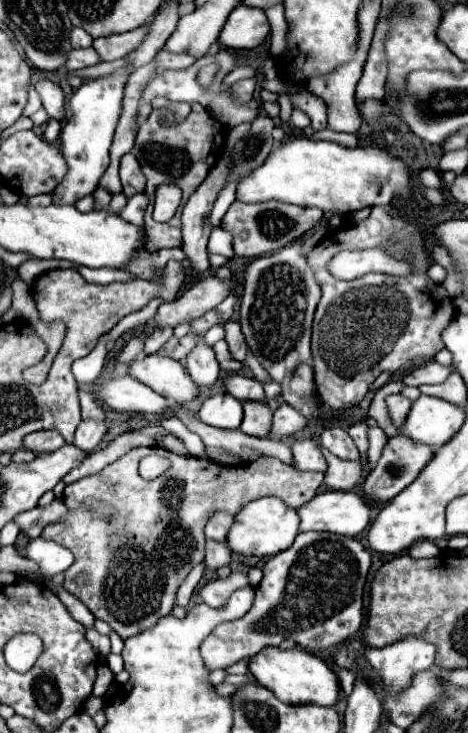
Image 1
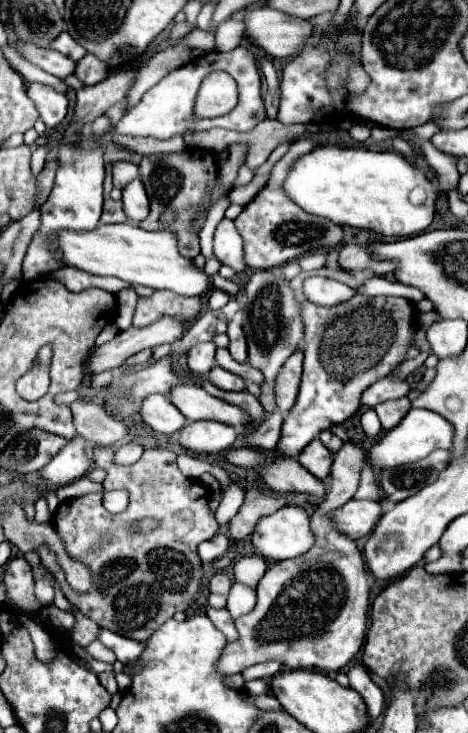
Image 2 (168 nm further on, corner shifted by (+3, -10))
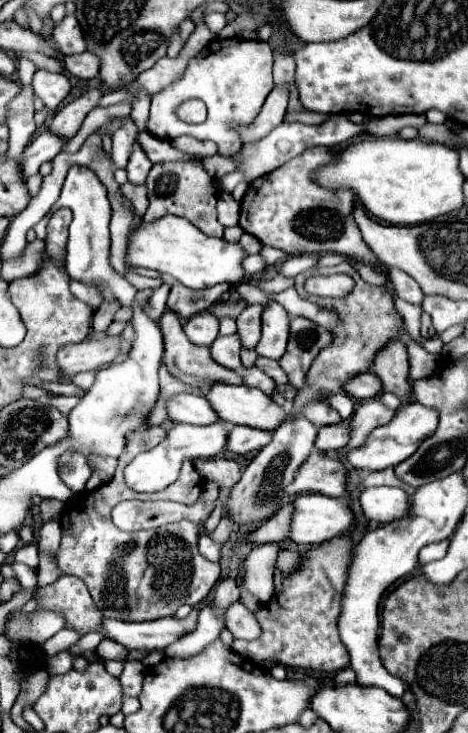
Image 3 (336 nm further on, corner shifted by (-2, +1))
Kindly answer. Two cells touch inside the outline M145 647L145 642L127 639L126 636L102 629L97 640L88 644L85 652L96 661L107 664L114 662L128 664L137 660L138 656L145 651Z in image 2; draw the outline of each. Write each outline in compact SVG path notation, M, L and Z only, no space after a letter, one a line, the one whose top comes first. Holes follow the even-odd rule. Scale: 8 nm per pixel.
M102 629L97 640L108 647L113 653L117 662L128 664L138 659L138 656L145 651L146 643L133 639L127 639L126 636L117 635L113 631Z
M94 640L85 648L85 652L88 656L91 656L96 661L104 662L107 664L113 664L117 662L115 653L113 653L108 647L100 643L100 640Z

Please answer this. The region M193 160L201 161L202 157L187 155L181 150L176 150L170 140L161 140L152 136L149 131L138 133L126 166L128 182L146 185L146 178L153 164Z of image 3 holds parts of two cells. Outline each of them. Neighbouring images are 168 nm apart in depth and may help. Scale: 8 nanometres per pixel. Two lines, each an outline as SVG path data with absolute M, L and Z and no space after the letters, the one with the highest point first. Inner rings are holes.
M149 131L138 133L136 143L143 147L147 158L152 164L172 161L193 161L202 160L202 157L187 155L181 150L176 150L170 140L161 140L152 136Z
M134 143L129 163L126 166L128 182L132 182L135 185L146 185L146 178L152 166L153 164L147 158L143 147L140 147L139 143Z

